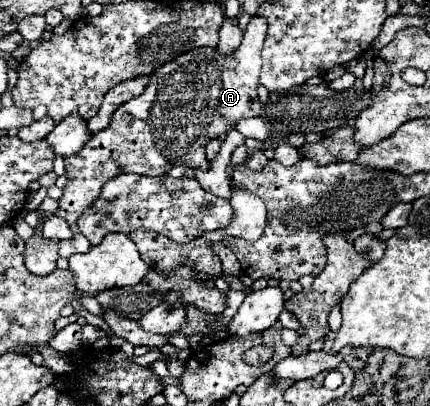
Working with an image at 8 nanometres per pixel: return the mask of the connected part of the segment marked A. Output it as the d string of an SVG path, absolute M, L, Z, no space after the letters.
M254 16L244 30L240 48L232 54L220 54L216 48L196 48L160 66L150 76L150 82L140 96L118 106L108 130L94 134L78 154L64 160L68 184L64 186L56 216L70 224L74 236L60 242L62 258L90 250L90 242L80 234L76 220L88 206L92 206L108 180L118 174L164 176L178 164L206 168L208 158L204 148L212 138L234 130L236 122L242 118L262 116L264 108L258 98L258 66L266 28L266 20Z

